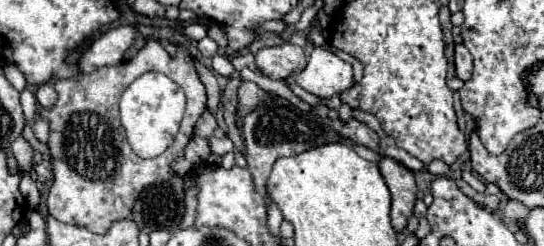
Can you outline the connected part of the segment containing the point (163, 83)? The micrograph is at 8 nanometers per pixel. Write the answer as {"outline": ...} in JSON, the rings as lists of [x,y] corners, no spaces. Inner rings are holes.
{"outline":[[[158,72],[142,74],[126,88],[119,102],[120,119],[132,150],[140,158],[154,158],[172,144],[184,114],[184,104],[186,96],[182,88]]]}

